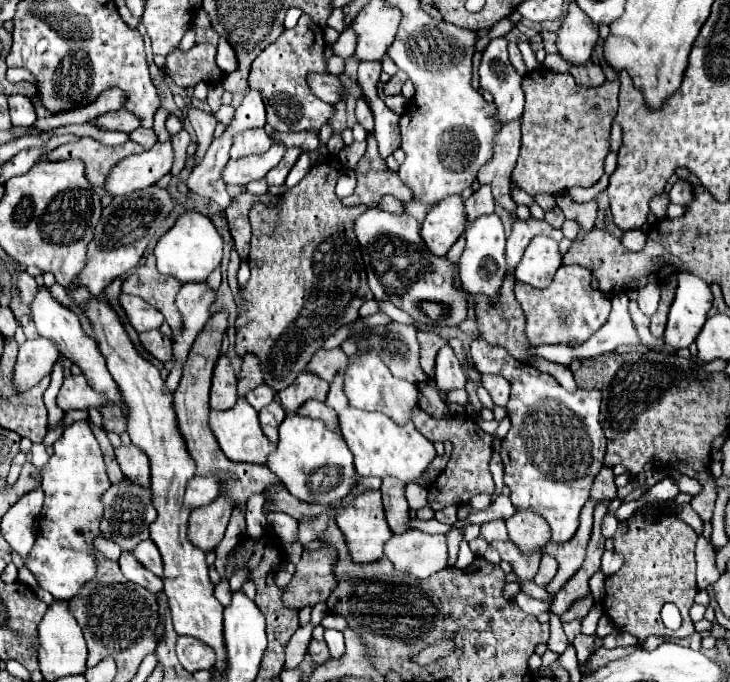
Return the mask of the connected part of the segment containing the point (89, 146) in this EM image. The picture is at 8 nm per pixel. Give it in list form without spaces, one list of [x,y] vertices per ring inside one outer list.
[[[81,138],[79,142],[73,142],[73,144],[63,144],[51,152],[47,152],[43,156],[43,160],[49,160],[49,162],[59,162],[59,160],[69,160],[69,158],[77,158],[85,164],[85,176],[87,180],[91,182],[93,188],[99,188],[103,186],[111,166],[115,166],[115,162],[119,162],[121,158],[125,156],[131,156],[131,154],[139,154],[143,152],[143,148],[129,140],[121,146],[105,146],[93,138]]]

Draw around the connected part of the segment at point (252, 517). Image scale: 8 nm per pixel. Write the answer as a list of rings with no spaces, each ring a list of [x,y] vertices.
[[[265,490],[260,494],[255,494],[249,498],[246,512],[246,537],[250,539],[259,539],[265,536],[267,520],[262,511],[265,501]]]

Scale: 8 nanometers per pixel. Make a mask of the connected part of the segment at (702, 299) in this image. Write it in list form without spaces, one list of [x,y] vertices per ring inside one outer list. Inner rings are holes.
[[[681,272],[677,294],[671,304],[667,328],[663,334],[663,346],[657,346],[655,350],[663,354],[675,354],[679,348],[687,348],[691,342],[695,342],[707,320],[711,304],[713,294],[709,284],[693,274]]]

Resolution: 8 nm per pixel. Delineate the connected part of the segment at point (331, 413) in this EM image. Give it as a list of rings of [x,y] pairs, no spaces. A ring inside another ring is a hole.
[[[309,400],[309,402],[305,402],[305,404],[299,408],[299,412],[297,412],[297,414],[299,414],[299,416],[309,416],[309,418],[323,420],[323,422],[325,422],[325,426],[327,426],[329,430],[335,430],[335,428],[339,426],[335,410],[331,410],[331,408],[329,408],[329,406],[325,406],[323,402]]]

